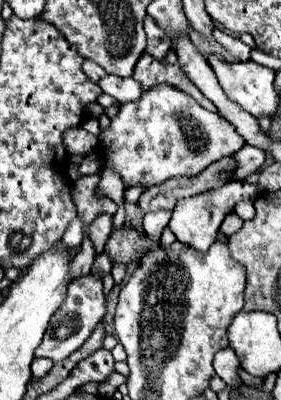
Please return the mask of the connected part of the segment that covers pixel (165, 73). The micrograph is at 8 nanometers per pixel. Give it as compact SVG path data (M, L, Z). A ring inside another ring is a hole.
M171 50L163 60L153 60L149 54L143 54L135 66L133 78L137 82L141 82L143 90L149 90L151 86L157 84L171 84L187 94L191 94L203 108L217 112L217 108L213 106L211 100L207 100L201 90L185 76L185 72L181 70L181 66L177 64L177 54Z

